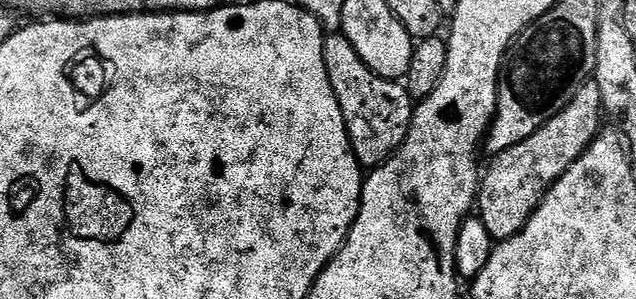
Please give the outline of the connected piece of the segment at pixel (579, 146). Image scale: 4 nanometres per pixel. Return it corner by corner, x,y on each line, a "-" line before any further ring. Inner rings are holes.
593,81
586,83
581,89
581,93
577,93
577,97
573,97
573,101
569,101
569,105
561,113
557,113
557,117
553,117
541,129
537,129
537,133
533,133
533,137
525,137
525,141
521,141
521,145
513,145
513,149
505,149
505,153
494,156
490,160
491,164
486,164
485,170
481,175
479,185
479,198
477,200
477,215
483,220
483,224
496,241
511,239
517,233
521,233
521,229
533,217
535,210
541,205
547,191
551,186
562,177
571,166
579,160
591,148
591,144
599,138
603,119
605,120
605,112
602,103
601,90

